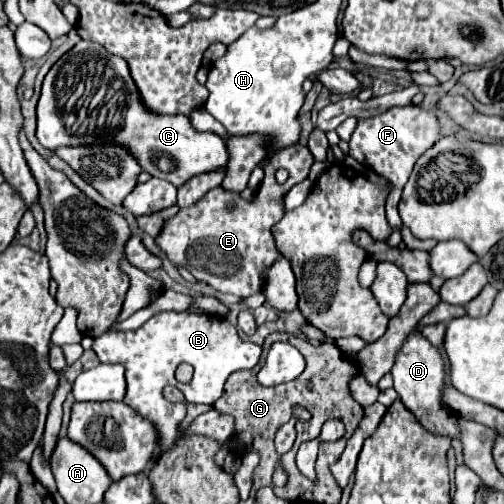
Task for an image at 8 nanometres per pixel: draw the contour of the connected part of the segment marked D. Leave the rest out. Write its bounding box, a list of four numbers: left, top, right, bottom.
[390,329,458,439]

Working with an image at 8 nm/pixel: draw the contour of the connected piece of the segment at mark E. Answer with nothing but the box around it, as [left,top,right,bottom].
[156,145,314,299]

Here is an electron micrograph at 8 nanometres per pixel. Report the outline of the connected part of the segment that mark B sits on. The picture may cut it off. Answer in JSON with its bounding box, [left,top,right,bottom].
[92,311,262,461]

